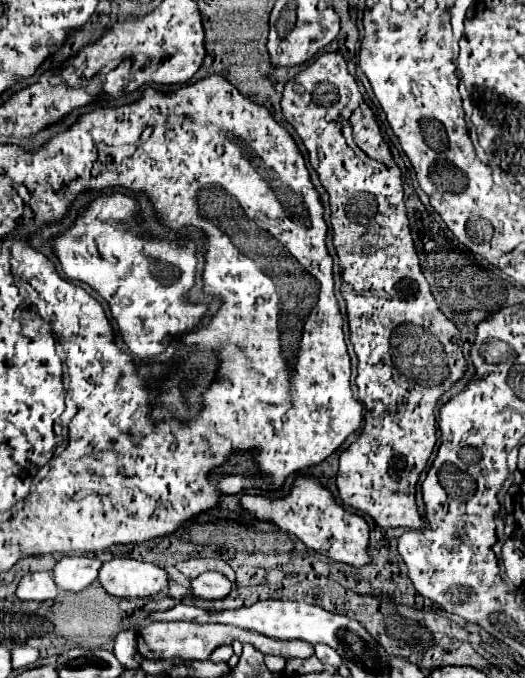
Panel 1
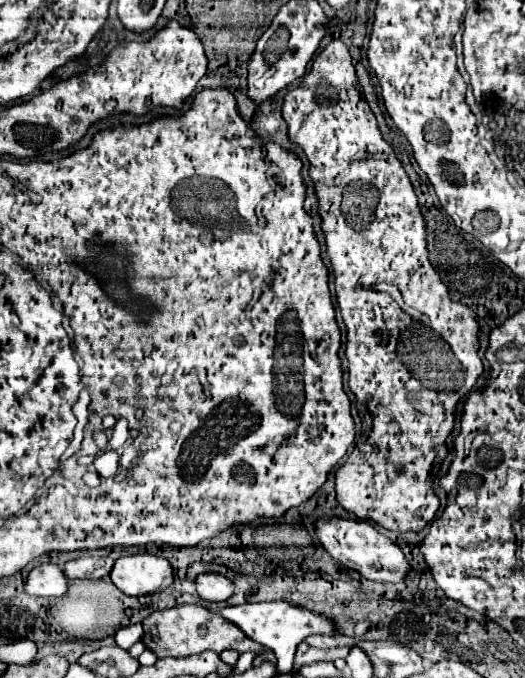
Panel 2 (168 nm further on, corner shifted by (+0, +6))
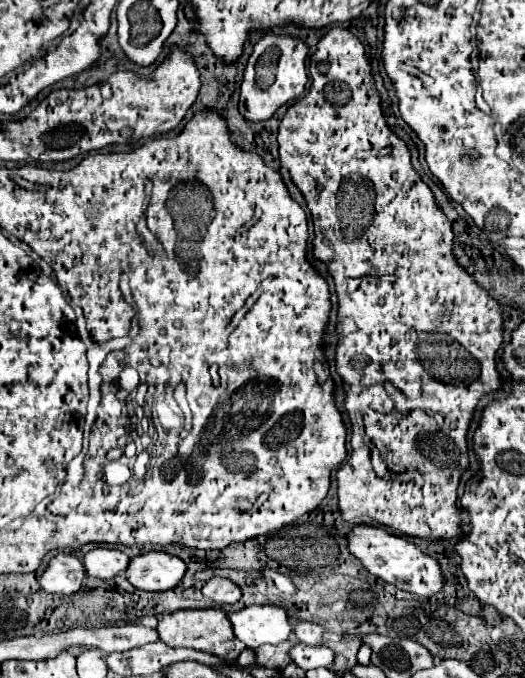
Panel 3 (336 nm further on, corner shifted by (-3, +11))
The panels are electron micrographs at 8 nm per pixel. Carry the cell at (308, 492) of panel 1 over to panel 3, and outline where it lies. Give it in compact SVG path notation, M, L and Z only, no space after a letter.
M355 525L347 533L347 549L349 553L363 563L363 567L373 573L375 577L383 579L385 583L393 583L395 587L415 593L419 597L427 597L437 593L443 587L443 575L439 569L439 563L425 555L421 549L417 549L411 541L391 535L381 527L371 527L371 525Z

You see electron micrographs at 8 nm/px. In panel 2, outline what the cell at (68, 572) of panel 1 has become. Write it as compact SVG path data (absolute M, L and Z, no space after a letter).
M82 556L82 558L66 562L64 572L68 580L74 580L74 578L100 580L110 574L112 566L114 566L114 558L110 556Z

